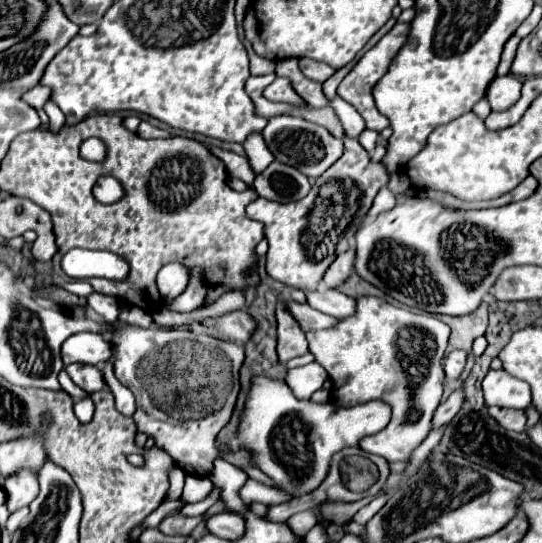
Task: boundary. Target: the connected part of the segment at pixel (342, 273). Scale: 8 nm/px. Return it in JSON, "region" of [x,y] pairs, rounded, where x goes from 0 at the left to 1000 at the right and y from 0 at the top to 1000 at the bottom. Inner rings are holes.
{"region":[[[644,455],[637,466],[622,470],[622,477],[614,481],[614,488],[603,495],[603,503],[596,510],[596,525],[622,532],[629,521],[637,521],[637,514],[651,503],[651,481],[655,481],[651,455]]]}

